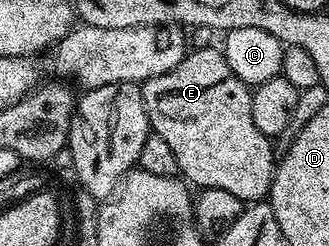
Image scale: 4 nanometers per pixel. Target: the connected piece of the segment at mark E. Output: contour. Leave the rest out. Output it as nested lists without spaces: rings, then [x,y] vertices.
[[[219,46],[189,50],[184,60],[174,69],[153,79],[145,79],[142,90],[149,128],[158,137],[162,137],[166,145],[170,145],[174,158],[178,161],[180,175],[193,188],[226,189],[229,193],[234,193],[234,197],[244,200],[245,204],[268,199],[274,170],[273,140],[258,133],[254,117],[250,113],[251,90],[247,83],[234,77],[234,69],[226,65],[226,57]]]

